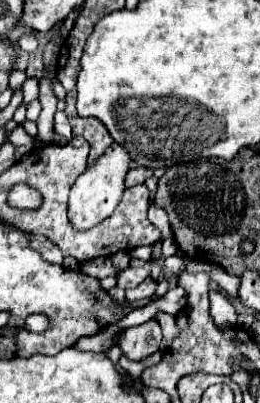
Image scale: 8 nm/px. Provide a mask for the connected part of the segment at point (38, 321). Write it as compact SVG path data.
M42 313L28 315L26 321L24 321L24 329L28 329L30 333L44 333L44 331L50 329L50 319Z

